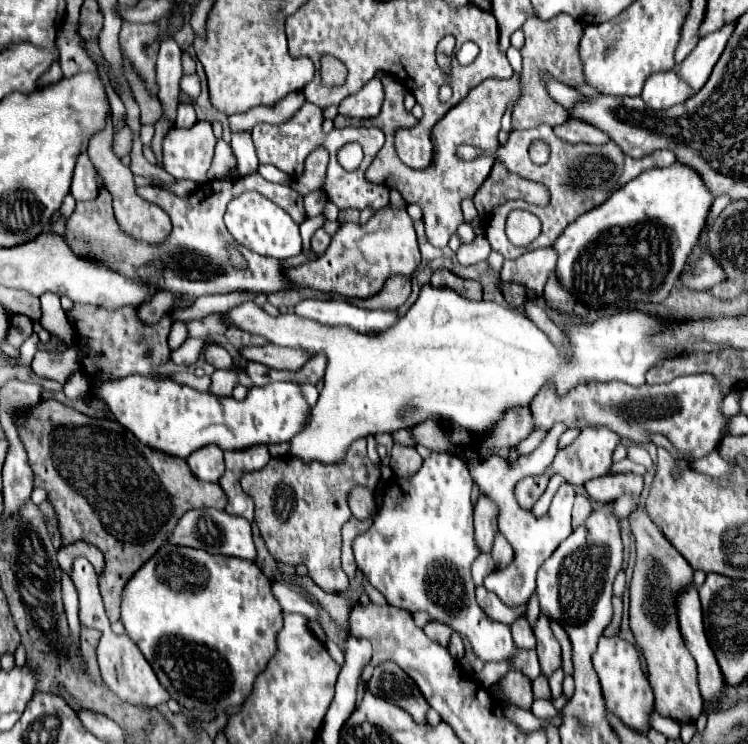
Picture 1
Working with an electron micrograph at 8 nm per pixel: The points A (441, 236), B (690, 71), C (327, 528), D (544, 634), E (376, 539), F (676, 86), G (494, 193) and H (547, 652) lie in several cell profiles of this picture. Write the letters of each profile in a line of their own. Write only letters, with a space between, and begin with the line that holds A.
A
B
C
D H
E
F
G

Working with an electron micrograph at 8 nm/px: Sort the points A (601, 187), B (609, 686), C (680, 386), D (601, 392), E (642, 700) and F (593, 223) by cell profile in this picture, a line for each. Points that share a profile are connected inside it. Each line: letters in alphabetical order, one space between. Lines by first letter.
A
B E
C D
F

